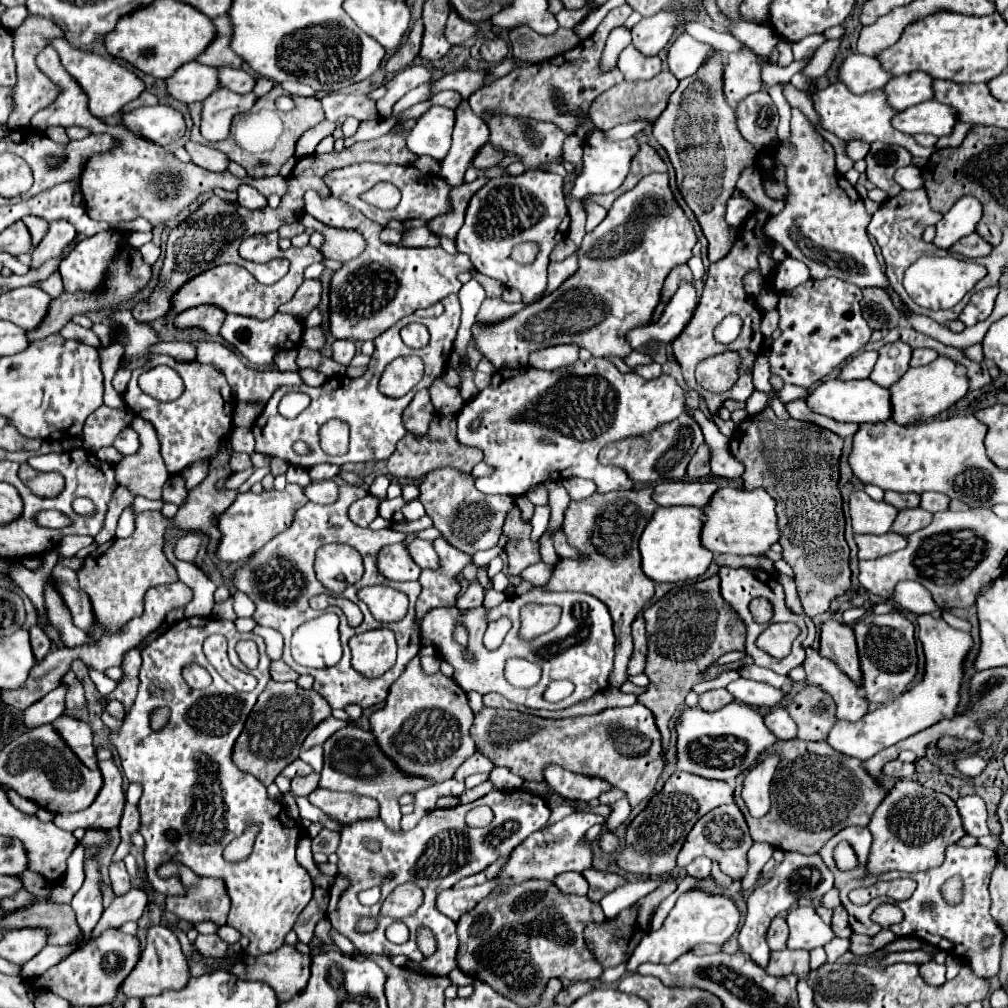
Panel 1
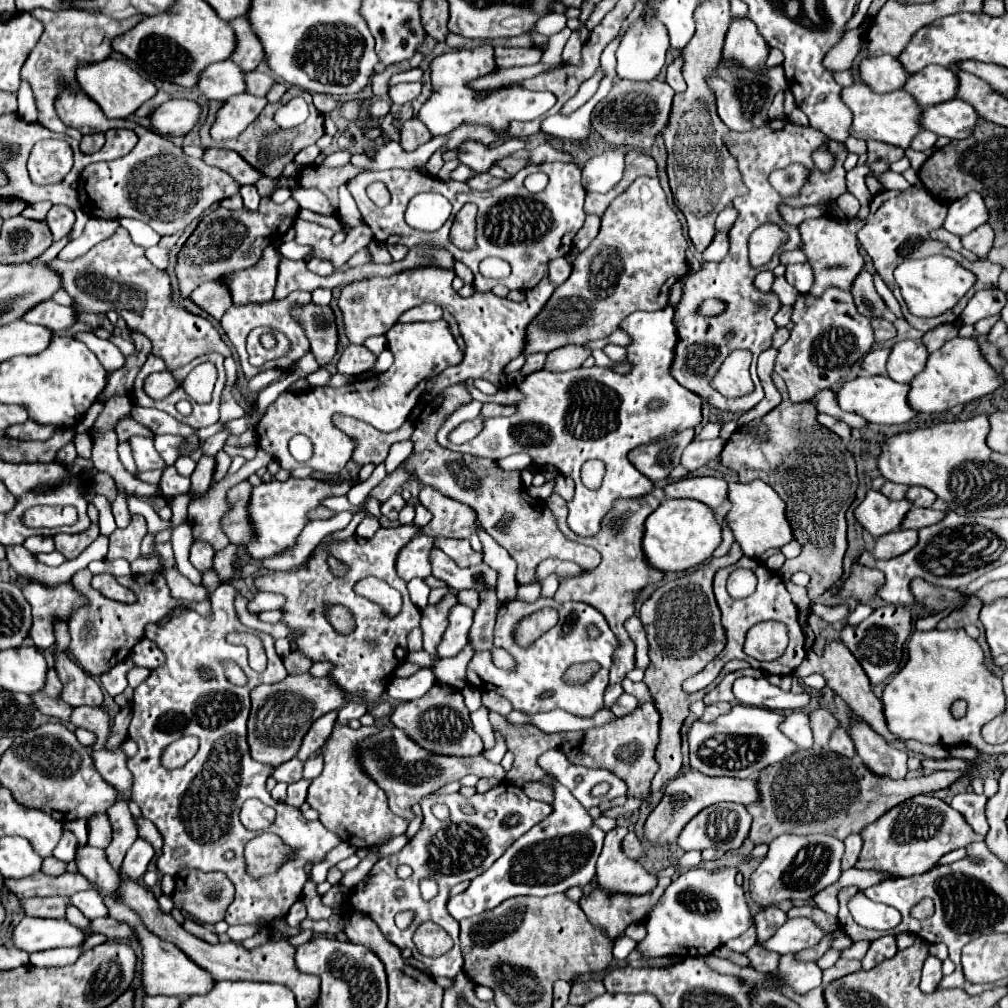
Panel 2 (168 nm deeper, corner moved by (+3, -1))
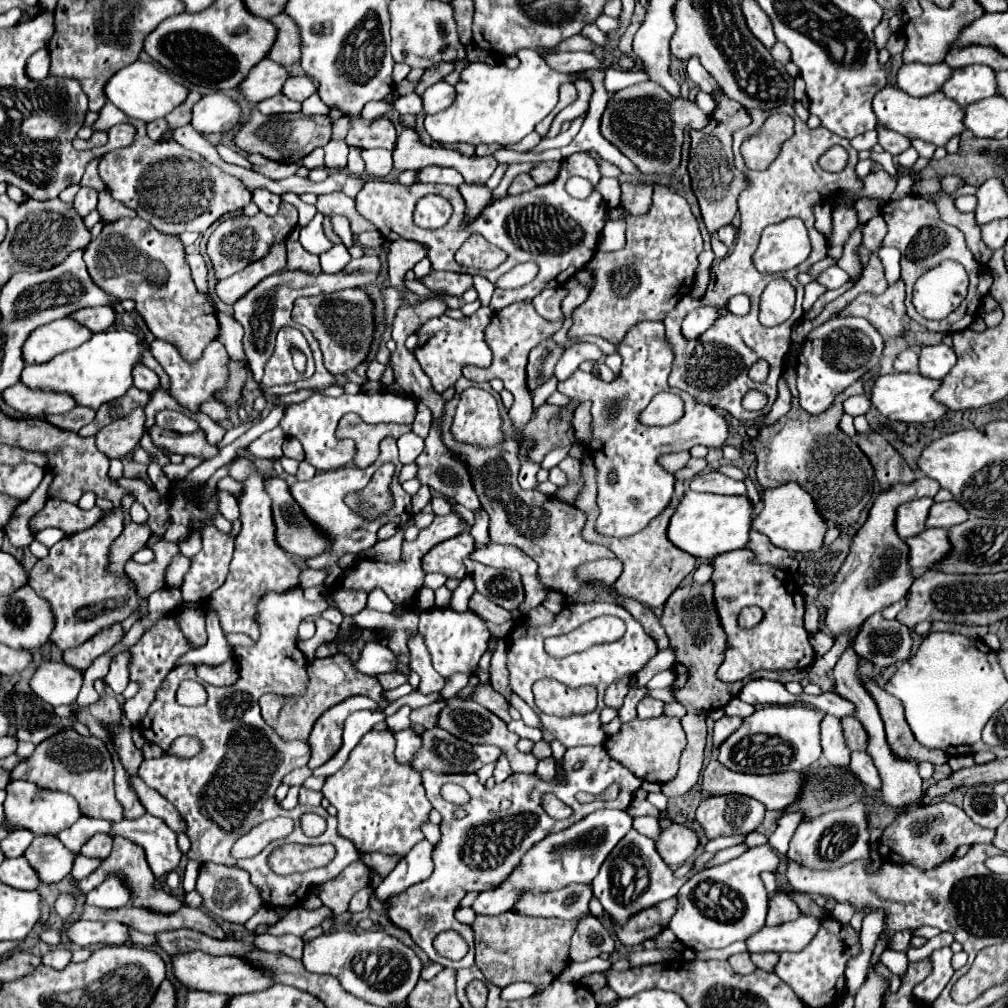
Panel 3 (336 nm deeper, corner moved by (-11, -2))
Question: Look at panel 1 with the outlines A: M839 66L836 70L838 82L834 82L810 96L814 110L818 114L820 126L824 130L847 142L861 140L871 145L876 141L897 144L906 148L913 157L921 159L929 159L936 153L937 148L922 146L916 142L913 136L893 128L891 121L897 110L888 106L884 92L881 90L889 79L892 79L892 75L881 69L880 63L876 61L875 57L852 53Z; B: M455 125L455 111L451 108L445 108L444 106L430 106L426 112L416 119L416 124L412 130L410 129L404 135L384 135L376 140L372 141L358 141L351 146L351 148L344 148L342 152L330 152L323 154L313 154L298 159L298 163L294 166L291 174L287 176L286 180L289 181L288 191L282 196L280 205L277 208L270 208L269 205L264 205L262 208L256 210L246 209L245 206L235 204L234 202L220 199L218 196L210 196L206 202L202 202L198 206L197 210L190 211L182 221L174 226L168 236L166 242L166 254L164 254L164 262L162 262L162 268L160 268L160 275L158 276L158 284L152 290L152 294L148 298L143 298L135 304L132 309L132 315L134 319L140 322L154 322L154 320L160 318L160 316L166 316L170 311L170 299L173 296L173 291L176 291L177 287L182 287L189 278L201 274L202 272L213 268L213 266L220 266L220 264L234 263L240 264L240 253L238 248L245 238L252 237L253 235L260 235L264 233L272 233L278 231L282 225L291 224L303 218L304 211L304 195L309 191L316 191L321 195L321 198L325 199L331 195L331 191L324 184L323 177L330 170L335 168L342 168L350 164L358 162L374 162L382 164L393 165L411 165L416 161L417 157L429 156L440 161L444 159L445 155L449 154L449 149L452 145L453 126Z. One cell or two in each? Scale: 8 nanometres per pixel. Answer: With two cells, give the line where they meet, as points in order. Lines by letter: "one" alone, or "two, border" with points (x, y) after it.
A: two, border (838, 82), (841, 81), (853, 93), (861, 93), (871, 89), (880, 90)
B: two, border (406, 134), (404, 145), (417, 156)

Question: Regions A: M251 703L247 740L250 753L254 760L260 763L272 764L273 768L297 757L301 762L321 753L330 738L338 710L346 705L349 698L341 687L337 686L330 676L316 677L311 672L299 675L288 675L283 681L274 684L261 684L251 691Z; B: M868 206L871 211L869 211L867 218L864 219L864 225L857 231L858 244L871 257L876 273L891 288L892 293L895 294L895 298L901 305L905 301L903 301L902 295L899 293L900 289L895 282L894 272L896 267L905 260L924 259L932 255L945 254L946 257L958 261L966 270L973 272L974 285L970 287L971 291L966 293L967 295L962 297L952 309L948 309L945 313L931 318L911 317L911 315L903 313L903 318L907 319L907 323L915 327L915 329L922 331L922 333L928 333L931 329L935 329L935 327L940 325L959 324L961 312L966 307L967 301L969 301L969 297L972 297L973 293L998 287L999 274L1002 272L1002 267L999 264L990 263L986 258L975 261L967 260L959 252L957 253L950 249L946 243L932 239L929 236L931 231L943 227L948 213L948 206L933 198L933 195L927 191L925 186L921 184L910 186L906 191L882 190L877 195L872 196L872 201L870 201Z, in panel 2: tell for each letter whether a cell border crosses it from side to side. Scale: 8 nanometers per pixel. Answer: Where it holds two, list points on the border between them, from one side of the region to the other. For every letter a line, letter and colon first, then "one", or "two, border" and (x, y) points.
A: two, border (337, 710), (329, 710), (310, 725), (302, 737), (296, 756)
B: one

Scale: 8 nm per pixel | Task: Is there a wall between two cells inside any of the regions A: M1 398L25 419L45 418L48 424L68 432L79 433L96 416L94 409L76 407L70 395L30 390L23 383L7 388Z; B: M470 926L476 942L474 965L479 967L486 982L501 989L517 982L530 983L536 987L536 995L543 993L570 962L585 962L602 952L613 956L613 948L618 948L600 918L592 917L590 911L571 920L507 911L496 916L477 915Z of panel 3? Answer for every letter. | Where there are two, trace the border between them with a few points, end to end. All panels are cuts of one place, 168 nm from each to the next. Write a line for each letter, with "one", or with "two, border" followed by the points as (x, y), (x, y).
A: two, border (76, 407), (64, 413), (49, 414), (45, 418)
B: two, border (591, 917), (585, 917), (572, 933), (569, 949), (570, 961)

